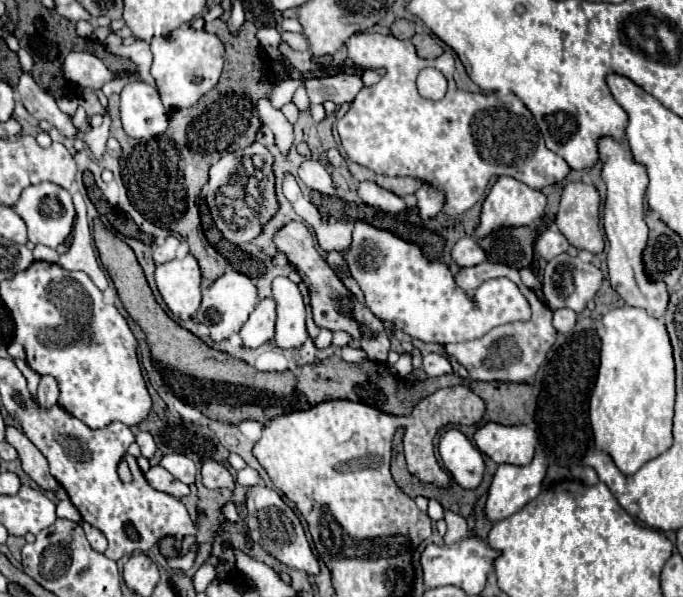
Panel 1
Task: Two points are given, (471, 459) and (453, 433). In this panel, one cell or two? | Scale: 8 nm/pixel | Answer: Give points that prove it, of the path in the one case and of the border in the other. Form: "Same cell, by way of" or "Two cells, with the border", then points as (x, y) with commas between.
Same cell, by way of (463, 447)

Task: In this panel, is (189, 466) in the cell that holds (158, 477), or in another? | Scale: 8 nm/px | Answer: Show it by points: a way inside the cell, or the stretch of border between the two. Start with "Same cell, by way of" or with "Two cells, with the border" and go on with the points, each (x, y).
Two cells, with the border (161, 464), (173, 477), (189, 486)

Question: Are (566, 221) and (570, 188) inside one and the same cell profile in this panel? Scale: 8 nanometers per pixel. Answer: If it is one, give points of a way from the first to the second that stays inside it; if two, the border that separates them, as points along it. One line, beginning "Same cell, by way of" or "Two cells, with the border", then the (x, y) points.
Same cell, by way of (565, 205)

